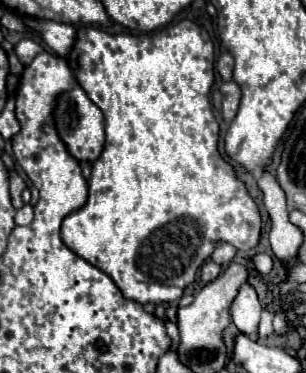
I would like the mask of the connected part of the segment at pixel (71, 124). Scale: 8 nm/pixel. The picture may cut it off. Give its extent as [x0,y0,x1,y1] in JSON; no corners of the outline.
[56,84,104,162]

